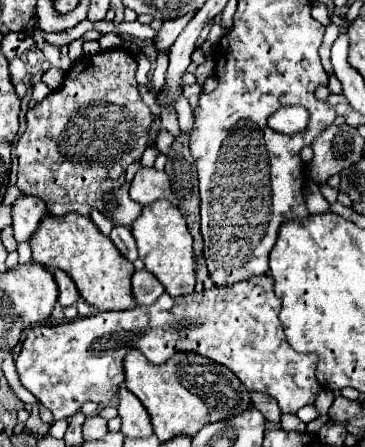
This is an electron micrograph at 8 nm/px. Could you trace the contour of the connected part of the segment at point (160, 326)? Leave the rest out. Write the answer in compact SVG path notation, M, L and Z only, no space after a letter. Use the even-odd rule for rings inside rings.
M267 275L183 297L163 293L147 307L103 311L55 327L33 327L21 345L17 373L21 383L59 421L75 415L85 401L99 405L111 401L123 383L123 357L129 349L143 351L151 363L165 363L175 351L195 351L229 367L249 391L263 391L277 399L281 413L297 413L299 407L311 405L321 391L315 379L317 359L297 353L287 343L279 311L281 299L275 297Z

